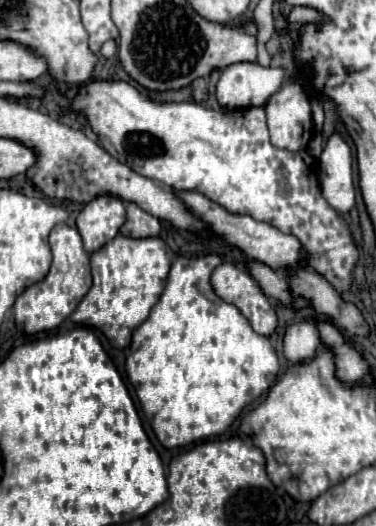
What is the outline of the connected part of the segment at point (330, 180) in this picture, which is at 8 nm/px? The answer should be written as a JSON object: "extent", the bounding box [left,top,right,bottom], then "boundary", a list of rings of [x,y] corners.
{"extent":[320,134,354,214],"boundary":[[[338,134],[330,136],[320,156],[320,188],[322,196],[340,214],[346,214],[354,208],[350,148]]]}

